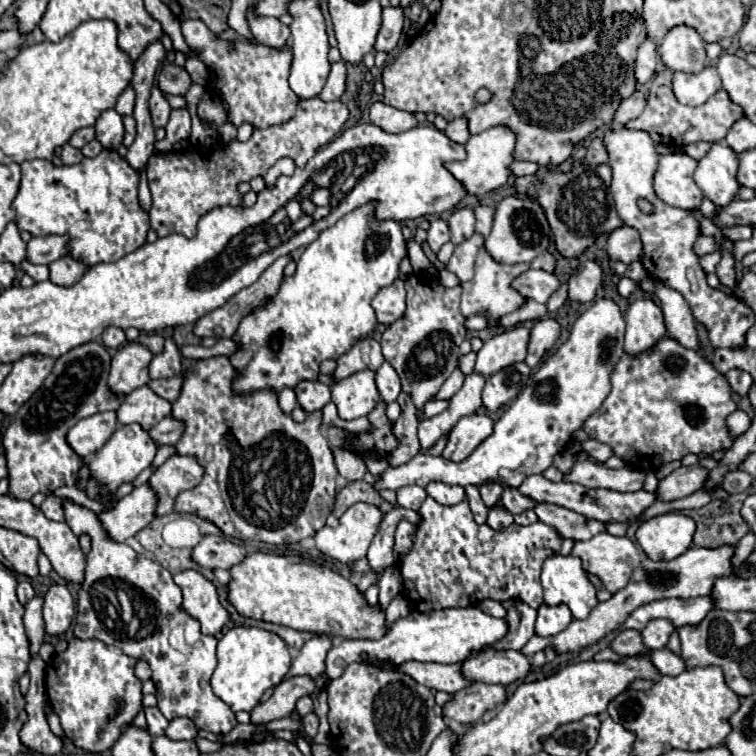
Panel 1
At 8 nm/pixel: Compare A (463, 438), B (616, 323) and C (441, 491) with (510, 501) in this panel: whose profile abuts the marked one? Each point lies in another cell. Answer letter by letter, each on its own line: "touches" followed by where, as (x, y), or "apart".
A: apart
B: touches (510, 486)
C: apart

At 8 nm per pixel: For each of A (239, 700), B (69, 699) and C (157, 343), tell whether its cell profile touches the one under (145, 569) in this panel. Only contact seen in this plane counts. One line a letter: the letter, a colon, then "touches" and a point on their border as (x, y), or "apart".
A: touches (211, 684)
B: touches (105, 644)
C: apart

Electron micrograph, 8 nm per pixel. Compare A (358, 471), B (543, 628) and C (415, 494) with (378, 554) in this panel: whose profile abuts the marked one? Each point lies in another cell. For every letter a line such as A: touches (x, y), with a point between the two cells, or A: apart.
A: apart
B: apart
C: touches (407, 508)

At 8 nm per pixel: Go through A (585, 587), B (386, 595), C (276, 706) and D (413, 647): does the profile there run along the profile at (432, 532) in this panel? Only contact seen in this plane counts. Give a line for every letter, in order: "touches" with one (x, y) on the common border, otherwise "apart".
A: touches (540, 575)
B: touches (402, 580)
C: apart
D: touches (443, 608)

